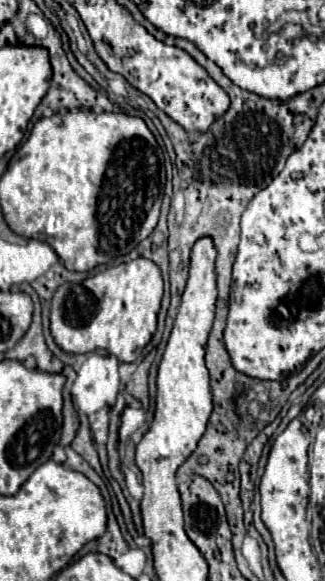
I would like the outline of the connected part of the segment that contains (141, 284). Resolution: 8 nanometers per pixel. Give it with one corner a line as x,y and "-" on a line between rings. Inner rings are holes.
139,256
131,262
97,272
83,282
61,284
51,302
51,334
65,352
85,354
103,348
121,362
135,362
157,328
161,296
161,270
153,260

